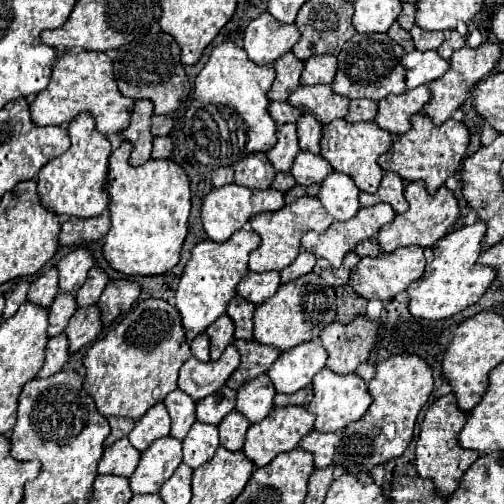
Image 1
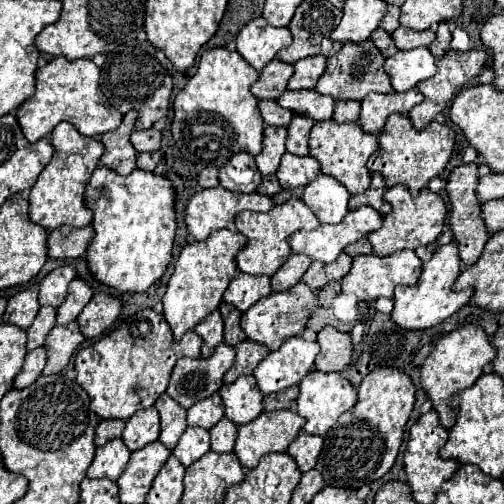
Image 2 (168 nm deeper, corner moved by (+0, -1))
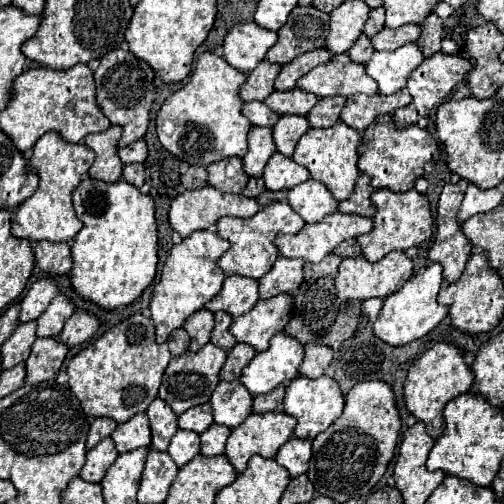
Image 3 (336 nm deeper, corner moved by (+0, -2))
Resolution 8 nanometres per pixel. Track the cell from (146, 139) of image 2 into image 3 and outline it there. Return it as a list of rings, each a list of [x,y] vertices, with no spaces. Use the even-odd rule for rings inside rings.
[[[142,140],[118,150],[118,158],[122,160],[122,164],[138,164],[138,162],[144,162],[146,156],[148,156],[148,148]]]

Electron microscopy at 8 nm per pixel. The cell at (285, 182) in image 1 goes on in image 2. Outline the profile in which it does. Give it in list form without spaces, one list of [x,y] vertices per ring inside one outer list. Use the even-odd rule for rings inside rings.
[[[272,175],[272,177],[264,177],[264,181],[262,181],[262,187],[258,187],[258,193],[264,193],[264,195],[276,195],[276,193],[280,193],[282,191],[282,185],[276,181],[276,177]]]

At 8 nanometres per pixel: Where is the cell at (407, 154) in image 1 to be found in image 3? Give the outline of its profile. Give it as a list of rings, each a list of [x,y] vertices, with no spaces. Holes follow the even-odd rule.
[[[382,114],[362,132],[362,144],[358,150],[358,168],[360,172],[372,178],[374,188],[390,188],[394,192],[406,192],[414,186],[418,176],[424,176],[424,164],[440,156],[438,142],[430,136],[428,130],[410,126],[396,128],[390,114]]]

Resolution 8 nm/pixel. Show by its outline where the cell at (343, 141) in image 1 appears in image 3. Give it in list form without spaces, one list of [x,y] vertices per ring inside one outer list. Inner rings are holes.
[[[336,122],[330,128],[310,128],[296,144],[296,150],[292,154],[292,160],[304,168],[308,168],[310,176],[318,182],[322,182],[332,196],[340,202],[346,200],[352,190],[354,184],[358,180],[358,146],[360,146],[362,134],[356,132],[354,128],[346,126],[344,122]]]

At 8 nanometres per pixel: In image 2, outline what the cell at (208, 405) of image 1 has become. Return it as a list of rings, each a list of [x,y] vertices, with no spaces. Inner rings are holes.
[[[214,393],[214,395],[194,403],[188,409],[188,425],[196,425],[196,427],[204,427],[204,429],[214,427],[224,417],[222,407],[224,405],[220,399],[220,393]]]

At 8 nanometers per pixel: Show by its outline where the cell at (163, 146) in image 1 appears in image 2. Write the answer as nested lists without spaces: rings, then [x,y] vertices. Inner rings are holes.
[[[146,151],[146,153],[140,153],[138,155],[138,167],[140,169],[146,169],[146,171],[154,171],[156,169],[156,165],[158,165],[158,161],[160,161],[160,151]]]

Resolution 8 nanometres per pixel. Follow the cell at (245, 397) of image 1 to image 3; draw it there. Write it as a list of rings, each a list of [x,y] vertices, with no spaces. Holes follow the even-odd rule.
[[[240,380],[218,382],[210,398],[216,424],[236,428],[252,414],[252,396]]]

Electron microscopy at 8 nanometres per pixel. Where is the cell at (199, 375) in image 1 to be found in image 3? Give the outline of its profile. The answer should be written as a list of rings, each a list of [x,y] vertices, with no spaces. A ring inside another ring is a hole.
[[[206,344],[204,348],[200,348],[200,352],[184,352],[178,358],[172,358],[164,376],[162,376],[162,384],[158,390],[158,396],[176,412],[182,414],[194,406],[206,404],[218,384],[218,372],[222,368],[226,360],[226,352],[220,350],[214,344]]]

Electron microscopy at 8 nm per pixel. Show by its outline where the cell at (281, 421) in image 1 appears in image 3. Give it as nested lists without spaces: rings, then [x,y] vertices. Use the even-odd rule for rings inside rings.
[[[284,412],[250,414],[230,432],[224,454],[240,474],[246,470],[248,458],[254,454],[262,458],[274,458],[278,448],[292,436],[294,426],[296,418]]]

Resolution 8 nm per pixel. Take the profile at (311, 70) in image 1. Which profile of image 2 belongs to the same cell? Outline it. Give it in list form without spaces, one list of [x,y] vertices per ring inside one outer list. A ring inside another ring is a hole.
[[[316,55],[316,57],[306,57],[294,63],[296,73],[292,75],[288,89],[314,89],[320,75],[326,69],[326,57]]]

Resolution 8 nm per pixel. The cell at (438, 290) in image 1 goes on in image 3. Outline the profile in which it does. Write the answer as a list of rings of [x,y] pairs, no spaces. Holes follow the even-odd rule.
[[[428,264],[422,274],[410,278],[400,290],[396,290],[394,294],[390,294],[384,300],[382,310],[380,310],[374,326],[372,326],[374,336],[378,336],[380,340],[384,340],[390,346],[404,346],[412,340],[426,336],[448,314],[448,308],[442,308],[436,302],[440,286],[442,286],[442,266],[440,264]]]

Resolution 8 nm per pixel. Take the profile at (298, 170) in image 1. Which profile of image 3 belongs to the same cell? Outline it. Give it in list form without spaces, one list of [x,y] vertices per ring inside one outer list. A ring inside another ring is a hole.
[[[274,152],[264,168],[264,186],[266,190],[290,190],[296,184],[302,184],[308,180],[310,174],[304,166],[296,164],[292,158],[282,156],[280,152]]]

